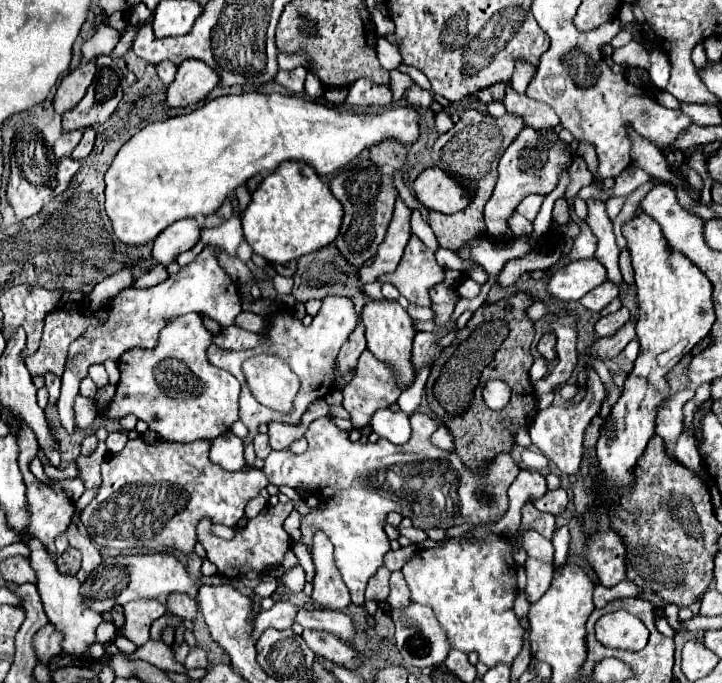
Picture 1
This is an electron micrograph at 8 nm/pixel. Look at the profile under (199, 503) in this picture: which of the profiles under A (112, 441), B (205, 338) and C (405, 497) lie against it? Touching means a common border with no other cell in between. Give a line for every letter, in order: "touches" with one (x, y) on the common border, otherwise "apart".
A: touches (121, 450)
B: touches (184, 441)
C: touches (265, 475)

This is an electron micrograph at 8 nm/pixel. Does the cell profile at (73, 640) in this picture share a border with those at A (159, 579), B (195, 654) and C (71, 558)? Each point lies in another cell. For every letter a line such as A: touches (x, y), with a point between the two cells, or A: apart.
A: touches (87, 604)
B: apart
C: touches (59, 570)

